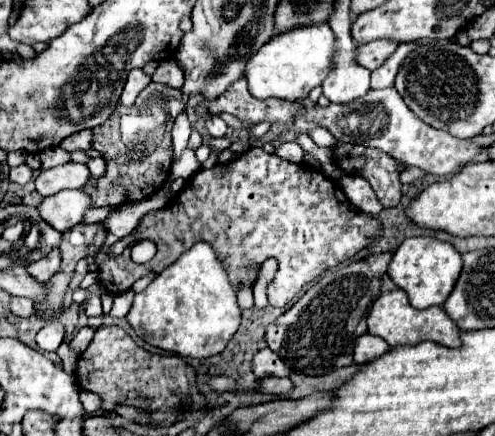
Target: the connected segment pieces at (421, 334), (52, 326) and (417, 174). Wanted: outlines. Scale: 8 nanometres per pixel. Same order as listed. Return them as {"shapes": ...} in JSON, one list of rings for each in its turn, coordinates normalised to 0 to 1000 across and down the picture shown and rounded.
{"shapes":[[[[798,663],[798,667],[786,667],[786,672],[770,672],[745,718],[741,718],[741,745],[745,745],[745,764],[749,768],[762,768],[770,778],[778,778],[790,796],[802,796],[802,791],[842,791],[842,787],[855,787],[855,782],[875,782],[875,787],[887,787],[895,796],[923,796],[931,791],[931,778],[927,778],[927,750],[899,722],[895,704],[867,704],[867,709],[834,709],[818,667],[810,663]]],[[[103,736],[75,764],[75,791],[83,805],[115,805],[119,791],[127,787],[127,773],[131,750],[119,736]]],[[[822,383],[822,388],[810,397],[810,420],[826,424],[826,420],[834,420],[834,415],[846,415],[846,411],[855,411],[859,401],[863,401],[863,397],[859,397],[859,392],[851,392],[851,388]]]]}

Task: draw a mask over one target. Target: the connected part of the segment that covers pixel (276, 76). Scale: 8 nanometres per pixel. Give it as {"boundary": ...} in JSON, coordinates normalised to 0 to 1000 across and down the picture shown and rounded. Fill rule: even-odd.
{"boundary":[[[661,53],[592,62],[576,76],[552,80],[552,89],[543,89],[543,99],[535,99],[495,149],[491,177],[499,181],[503,213],[519,227],[543,227],[543,222],[560,222],[572,232],[616,227],[624,209],[648,195],[661,167],[669,163],[673,103],[677,103],[677,80]]]}

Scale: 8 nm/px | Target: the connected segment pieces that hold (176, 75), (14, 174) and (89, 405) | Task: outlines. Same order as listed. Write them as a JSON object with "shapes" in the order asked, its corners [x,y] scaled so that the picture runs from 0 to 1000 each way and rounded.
{"shapes":[[[[329,140],[317,154],[317,163],[305,172],[305,181],[313,190],[329,190],[329,195],[341,195],[341,200],[354,200],[354,204],[370,200],[370,167],[354,149],[354,140]]],[[[38,378],[38,383],[26,383],[22,397],[18,397],[18,411],[26,420],[38,420],[38,424],[51,424],[59,411],[63,411],[67,392],[55,383],[55,378]]],[[[162,897],[160,915],[176,947],[190,947],[204,931],[202,911],[178,897]]]]}

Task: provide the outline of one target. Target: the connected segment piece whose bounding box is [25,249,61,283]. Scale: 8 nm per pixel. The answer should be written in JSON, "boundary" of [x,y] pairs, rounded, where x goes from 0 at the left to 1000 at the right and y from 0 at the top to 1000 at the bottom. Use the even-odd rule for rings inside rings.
{"boundary":[[[107,571],[99,585],[91,585],[87,594],[79,594],[79,599],[71,599],[71,603],[59,603],[51,617],[55,617],[55,626],[71,640],[71,644],[79,644],[79,649],[91,649],[91,644],[99,644],[115,622],[119,622],[119,608],[123,608],[123,580],[119,580],[119,571]]]}

